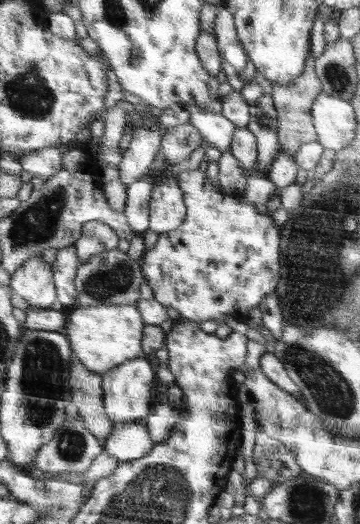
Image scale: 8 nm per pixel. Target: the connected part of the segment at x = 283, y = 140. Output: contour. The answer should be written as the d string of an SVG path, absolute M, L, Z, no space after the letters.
M310 52L306 60L306 68L300 74L299 78L296 78L293 83L287 85L272 85L271 95L278 117L276 134L280 153L296 154L296 151L303 145L308 145L318 140L313 125L311 106L315 98L323 90L321 89L320 80L318 80L318 76L316 75L314 64L315 58L312 57L312 53Z

